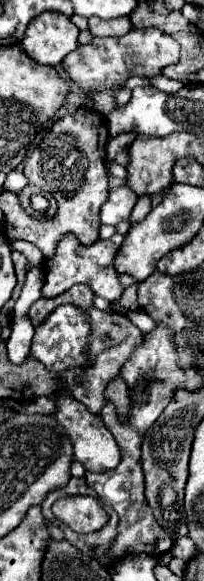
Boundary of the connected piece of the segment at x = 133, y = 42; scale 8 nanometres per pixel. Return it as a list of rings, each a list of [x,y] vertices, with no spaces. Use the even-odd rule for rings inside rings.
[[[130,29],[122,37],[94,37],[88,45],[78,45],[76,51],[72,51],[72,53],[68,53],[64,57],[62,69],[84,91],[86,99],[93,101],[94,110],[101,115],[108,116],[118,107],[116,97],[114,97],[114,87],[122,87],[126,83],[126,79],[130,79],[134,75],[156,77],[156,75],[162,73],[164,67],[176,63],[178,57],[180,57],[180,47],[178,47],[178,43],[170,35],[164,35],[158,29]]]

